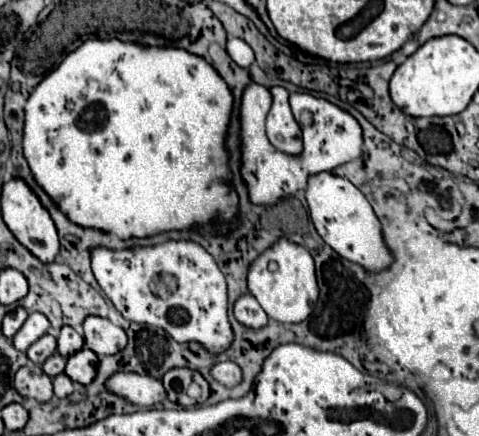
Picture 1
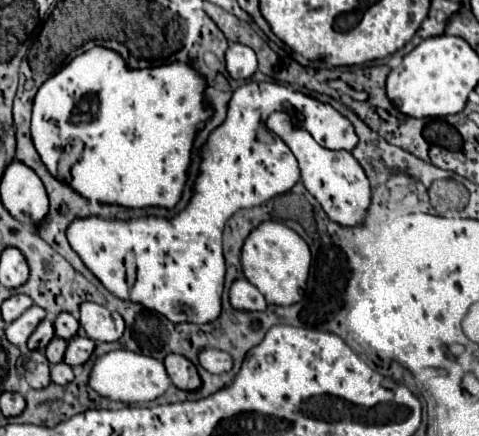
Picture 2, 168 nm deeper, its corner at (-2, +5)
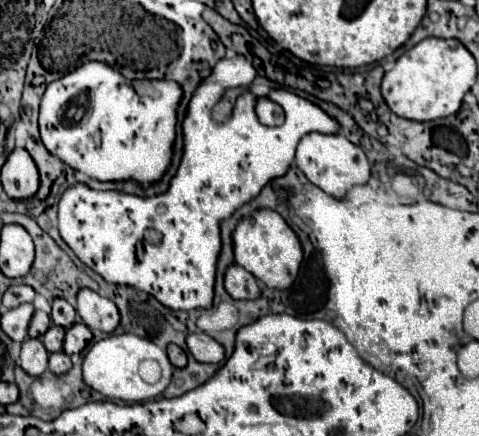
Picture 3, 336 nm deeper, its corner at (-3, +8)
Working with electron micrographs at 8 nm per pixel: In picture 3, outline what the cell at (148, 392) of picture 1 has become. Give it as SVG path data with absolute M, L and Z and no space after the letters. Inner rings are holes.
M133 334L109 336L101 342L95 342L89 348L89 352L85 354L85 360L83 360L83 380L85 380L85 384L89 388L93 388L95 392L107 396L107 398L115 398L115 400L123 400L123 402L145 402L149 398L159 396L169 386L173 370L175 368L171 366L167 354L157 344L153 344L151 340L139 338L139 336L133 336ZM147 358L157 360L163 368L163 378L157 384L143 382L139 372L137 372L139 364Z

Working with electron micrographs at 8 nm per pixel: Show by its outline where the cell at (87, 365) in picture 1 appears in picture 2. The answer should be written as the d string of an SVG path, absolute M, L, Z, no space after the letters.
M74 335L70 341L68 341L68 349L64 353L64 363L68 365L82 365L88 361L88 357L92 355L94 351L94 341L88 339L88 337L80 337L80 335Z

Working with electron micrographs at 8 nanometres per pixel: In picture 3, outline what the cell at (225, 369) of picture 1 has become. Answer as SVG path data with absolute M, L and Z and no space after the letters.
M189 334L187 346L189 346L189 352L193 352L193 358L197 362L219 364L225 360L225 348L209 334Z

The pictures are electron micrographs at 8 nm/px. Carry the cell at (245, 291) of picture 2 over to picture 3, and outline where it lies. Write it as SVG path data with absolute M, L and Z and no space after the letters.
M231 264L225 272L225 290L233 300L257 300L261 296L255 276L237 264Z

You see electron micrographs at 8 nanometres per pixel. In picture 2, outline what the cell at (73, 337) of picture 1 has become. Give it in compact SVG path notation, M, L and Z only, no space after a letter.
M60 313L60 315L56 317L56 321L54 321L54 331L56 331L56 335L62 337L62 339L66 339L66 341L76 335L78 327L80 327L78 321L76 321L70 313Z

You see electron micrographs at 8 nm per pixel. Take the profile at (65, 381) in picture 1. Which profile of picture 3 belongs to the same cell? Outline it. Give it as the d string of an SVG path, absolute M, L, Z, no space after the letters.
M55 352L49 354L49 370L53 374L67 374L71 370L71 358L65 352Z

